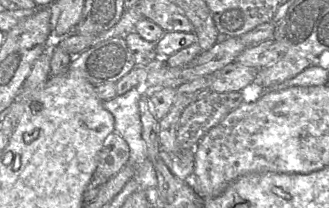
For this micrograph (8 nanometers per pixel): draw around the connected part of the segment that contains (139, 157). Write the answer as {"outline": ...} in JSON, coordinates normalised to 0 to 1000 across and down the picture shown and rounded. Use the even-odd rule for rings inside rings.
{"outline":[[[404,423],[374,457],[356,457],[310,495],[316,524],[343,553],[343,635],[368,654],[392,707],[389,793],[404,808],[407,846],[447,764],[447,712],[432,663],[432,596],[419,519],[426,471],[429,452]]]}

